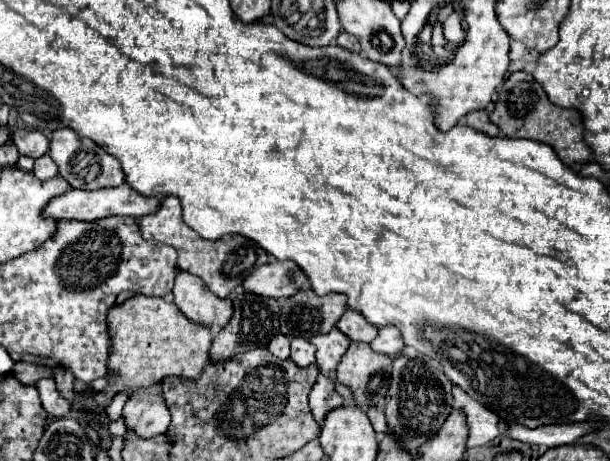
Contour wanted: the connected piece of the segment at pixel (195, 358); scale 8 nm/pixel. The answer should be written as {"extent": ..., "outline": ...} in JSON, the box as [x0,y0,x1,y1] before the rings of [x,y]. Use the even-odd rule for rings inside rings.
{"extent":[95,294,213,410],"outline":[[[137,294],[131,300],[115,304],[107,314],[107,322],[111,338],[107,374],[113,380],[109,390],[95,394],[95,402],[101,410],[107,408],[107,404],[121,392],[131,398],[137,390],[161,384],[165,378],[197,380],[209,362],[209,344],[213,342],[209,328],[189,324],[177,306],[165,302],[163,298],[147,298]]]}

